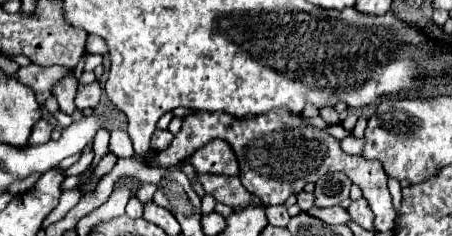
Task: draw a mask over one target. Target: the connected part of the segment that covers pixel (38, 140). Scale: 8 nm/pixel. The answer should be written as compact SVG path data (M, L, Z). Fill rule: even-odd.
M39 120L35 126L33 126L33 130L31 130L31 136L29 136L29 144L31 146L35 146L35 144L43 144L43 142L47 142L49 140L49 136L51 136L51 124L47 122L47 120Z

